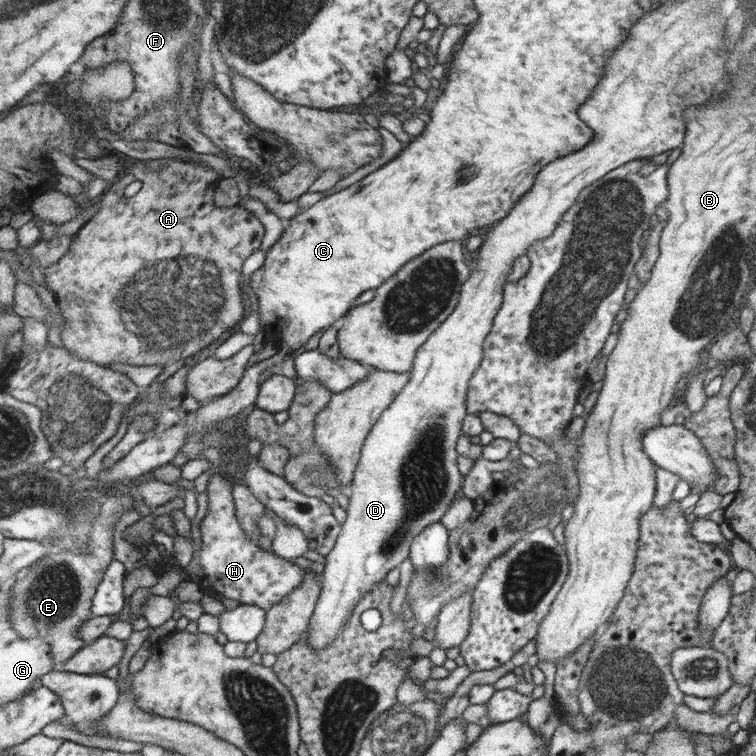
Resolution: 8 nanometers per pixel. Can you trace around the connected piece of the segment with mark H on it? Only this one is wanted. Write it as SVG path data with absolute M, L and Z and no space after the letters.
M223 473L215 474L210 477L207 485L209 511L201 524L203 545L198 551L204 578L199 585L204 594L222 594L241 604L257 605L263 612L267 612L301 586L310 569L301 568L274 552L265 552L258 545L260 535L252 539L244 533L236 519L234 485L225 477Z

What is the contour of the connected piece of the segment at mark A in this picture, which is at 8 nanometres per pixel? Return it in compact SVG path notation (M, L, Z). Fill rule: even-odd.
M180 156L176 158L162 158L162 162L164 162L162 168L155 170L147 164L146 160L136 160L135 158L129 157L126 158L123 162L124 168L121 171L121 175L109 188L107 193L99 200L100 211L90 221L88 221L80 231L77 232L74 244L72 244L72 248L70 248L70 252L68 252L67 256L60 263L46 270L43 270L42 267L40 267L40 261L38 261L38 259L34 259L34 257L28 259L33 259L33 263L43 271L49 288L51 288L52 292L59 298L59 305L62 308L64 316L66 316L66 320L68 320L66 328L62 330L62 340L64 346L71 349L72 353L74 353L78 359L92 360L93 363L104 364L105 367L114 363L120 364L120 362L134 366L154 366L154 364L165 365L172 363L173 361L190 358L190 356L194 356L196 352L208 348L212 342L214 342L214 344L220 344L220 340L224 340L224 336L228 336L228 332L236 332L236 328L240 328L240 324L248 318L248 296L244 296L244 264L248 264L248 260L252 260L252 256L256 256L256 249L260 248L260 244L264 244L264 236L268 236L268 224L264 224L264 220L260 220L260 214L253 215L250 211L238 204L231 207L216 206L216 202L214 202L214 193L218 186L218 174L216 174L216 171L212 168L212 165L208 164L208 162L203 162L193 158L182 158ZM136 180L141 181L143 184L141 191L132 197L126 196L124 191L128 186L130 186L130 184L132 184L132 182L136 182Z

